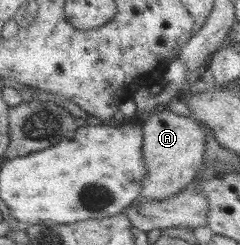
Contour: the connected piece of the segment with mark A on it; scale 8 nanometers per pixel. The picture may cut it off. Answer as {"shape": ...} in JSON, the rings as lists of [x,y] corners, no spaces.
{"shape":[[[160,107],[142,126],[145,135],[144,155],[148,165],[148,176],[142,184],[143,197],[163,200],[186,191],[197,181],[198,171],[206,161],[205,131],[193,116],[184,117],[166,107]]]}

